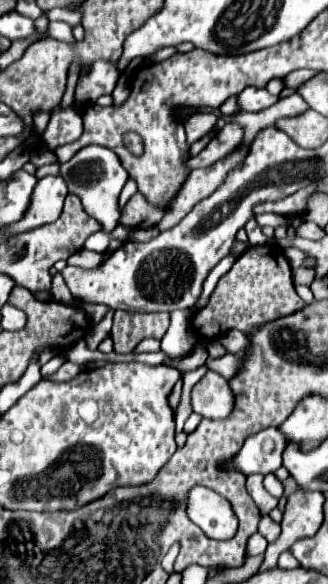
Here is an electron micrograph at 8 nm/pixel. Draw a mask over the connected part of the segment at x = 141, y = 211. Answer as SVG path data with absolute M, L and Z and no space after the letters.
M136 193L134 197L130 197L130 201L124 205L122 209L122 225L124 227L154 227L160 223L162 219L162 211L152 207L150 203L146 203L142 193Z

